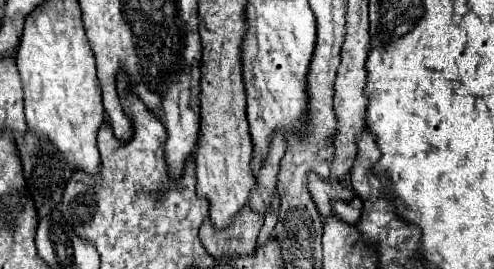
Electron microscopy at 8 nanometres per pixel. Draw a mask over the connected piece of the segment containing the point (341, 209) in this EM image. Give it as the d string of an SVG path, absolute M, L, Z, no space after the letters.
M355 197L355 199L349 201L349 203L337 203L337 205L333 205L333 211L335 211L343 221L355 225L355 223L359 221L359 217L361 217L361 199Z

